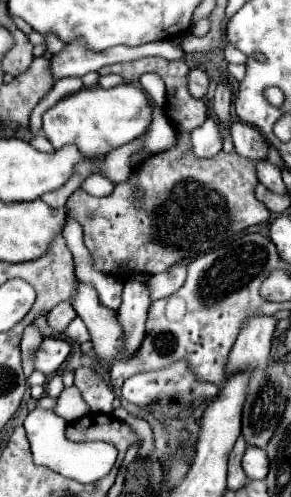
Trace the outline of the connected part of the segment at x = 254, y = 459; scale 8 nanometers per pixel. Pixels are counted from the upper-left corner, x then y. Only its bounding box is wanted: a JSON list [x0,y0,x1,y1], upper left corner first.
[243,448,269,480]

